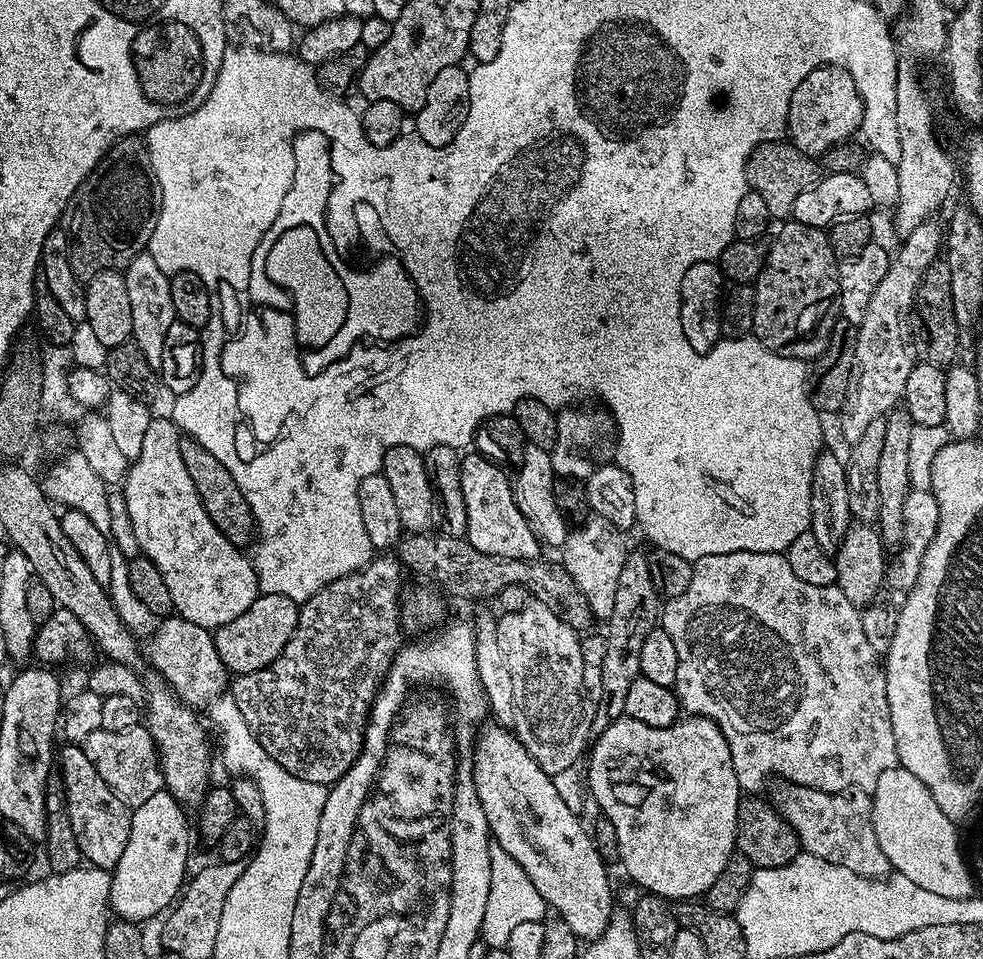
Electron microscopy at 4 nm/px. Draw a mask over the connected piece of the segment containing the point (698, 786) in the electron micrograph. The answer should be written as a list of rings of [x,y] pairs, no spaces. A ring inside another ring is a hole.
[[[691,714],[685,715],[683,718],[676,721],[676,723],[666,726],[665,728],[655,728],[654,726],[646,726],[646,722],[638,722],[638,718],[630,718],[629,716],[622,715],[616,719],[610,726],[606,726],[604,732],[599,733],[591,741],[590,751],[586,756],[586,764],[588,760],[588,772],[586,770],[586,788],[592,796],[596,799],[596,804],[600,807],[599,811],[606,818],[610,818],[610,822],[614,822],[614,830],[618,833],[618,850],[620,851],[619,863],[624,864],[624,868],[628,871],[628,876],[637,884],[638,887],[644,888],[645,893],[663,897],[668,902],[688,902],[693,898],[703,897],[710,890],[710,886],[714,886],[714,881],[718,879],[718,874],[722,874],[722,869],[726,867],[726,862],[730,862],[732,853],[736,851],[736,823],[738,822],[738,802],[742,799],[742,793],[740,790],[740,783],[738,782],[738,774],[734,774],[734,762],[730,758],[730,746],[726,742],[726,738],[722,734],[722,730],[715,724],[714,721],[706,719],[704,716],[693,716]]]

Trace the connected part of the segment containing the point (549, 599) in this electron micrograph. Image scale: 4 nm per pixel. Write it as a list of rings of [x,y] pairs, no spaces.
[[[408,534],[403,537],[399,541],[398,549],[400,548],[400,553],[398,553],[398,559],[403,565],[405,569],[408,568],[413,572],[416,576],[425,576],[428,580],[433,580],[434,583],[437,584],[440,588],[445,588],[446,591],[449,592],[452,596],[457,596],[460,600],[480,600],[476,602],[482,602],[486,596],[488,598],[495,598],[502,590],[506,590],[506,586],[526,586],[526,590],[528,591],[529,597],[535,603],[541,604],[542,606],[546,606],[550,610],[554,610],[554,614],[558,614],[558,618],[562,618],[562,622],[566,622],[566,626],[570,626],[573,630],[576,631],[577,634],[583,633],[585,630],[583,628],[588,628],[591,624],[594,624],[594,617],[592,615],[592,611],[590,610],[590,606],[586,602],[586,598],[580,593],[578,590],[578,586],[574,582],[574,578],[570,578],[570,574],[565,570],[562,566],[556,566],[556,568],[551,568],[550,565],[544,561],[544,558],[537,558],[534,560],[515,560],[514,558],[498,558],[497,556],[491,556],[490,554],[482,554],[482,550],[474,550],[474,546],[470,546],[467,542],[467,539],[461,538],[459,536],[450,536],[447,534],[441,534],[441,536],[432,536],[433,534]]]

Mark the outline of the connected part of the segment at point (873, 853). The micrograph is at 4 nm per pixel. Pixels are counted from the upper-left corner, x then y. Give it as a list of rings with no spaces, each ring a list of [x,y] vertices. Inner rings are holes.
[[[789,780],[773,783],[771,788],[772,807],[778,814],[782,814],[782,818],[786,818],[786,822],[790,822],[794,834],[798,834],[798,842],[803,851],[859,876],[884,878],[889,875],[888,859],[886,854],[882,854],[882,846],[878,846],[878,837],[874,834],[869,789],[847,788],[827,792],[814,790],[810,786],[798,786]]]

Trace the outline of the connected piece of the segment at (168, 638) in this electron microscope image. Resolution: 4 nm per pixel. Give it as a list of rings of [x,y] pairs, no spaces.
[[[171,615],[161,619],[154,631],[147,637],[146,660],[149,660],[151,671],[157,672],[169,686],[171,686],[181,704],[187,704],[193,710],[207,709],[213,698],[220,696],[230,684],[230,673],[222,662],[216,649],[213,633],[202,626],[194,626],[194,622],[183,620],[178,615]]]

